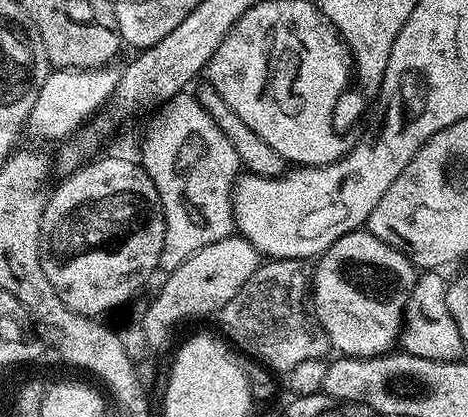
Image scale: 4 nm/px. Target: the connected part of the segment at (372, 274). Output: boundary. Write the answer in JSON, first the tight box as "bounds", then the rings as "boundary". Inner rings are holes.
{"bounds":[312,229,416,359],"boundary":[[[359,229],[336,240],[312,267],[312,314],[326,330],[331,348],[361,359],[393,352],[415,278],[416,268],[406,254],[368,230]]]}

